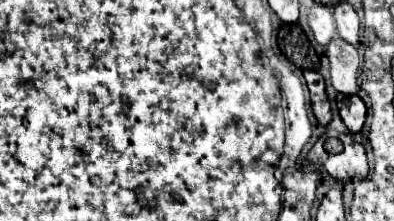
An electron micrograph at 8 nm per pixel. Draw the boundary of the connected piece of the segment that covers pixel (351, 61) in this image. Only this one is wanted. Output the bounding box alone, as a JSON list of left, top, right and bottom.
[326,37,360,93]

